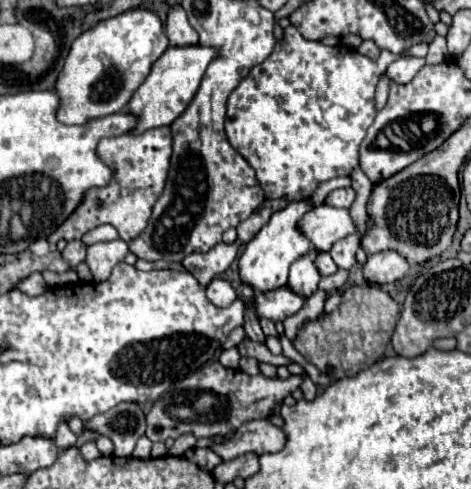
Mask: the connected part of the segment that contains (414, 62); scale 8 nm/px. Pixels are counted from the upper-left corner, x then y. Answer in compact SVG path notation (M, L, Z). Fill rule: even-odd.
M398 57L394 63L390 63L386 75L396 83L408 83L424 67L424 63L426 61L420 57Z

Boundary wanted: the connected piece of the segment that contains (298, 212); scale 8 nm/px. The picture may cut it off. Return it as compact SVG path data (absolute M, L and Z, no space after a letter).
M300 199L300 201L290 201L288 207L272 213L268 225L264 225L258 231L258 235L244 247L244 253L240 257L240 277L244 283L254 287L256 291L270 291L270 289L284 287L288 283L290 265L300 255L312 249L312 243L300 231L300 225L298 225L298 221L312 209L314 205L310 203L310 199Z

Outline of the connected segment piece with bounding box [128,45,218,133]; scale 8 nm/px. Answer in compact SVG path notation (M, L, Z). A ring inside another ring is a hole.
M186 45L186 47L168 47L164 55L152 65L150 75L140 85L140 89L130 99L128 107L130 113L138 115L140 123L134 129L134 133L144 133L148 129L156 129L162 125L172 125L180 113L190 105L192 97L196 95L200 81L206 73L206 67L218 57L216 47L204 47L204 45Z

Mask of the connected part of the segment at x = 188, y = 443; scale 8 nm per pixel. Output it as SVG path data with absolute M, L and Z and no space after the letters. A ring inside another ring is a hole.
M183 434L175 440L168 453L173 456L183 455L188 449L195 447L196 442L192 434Z

